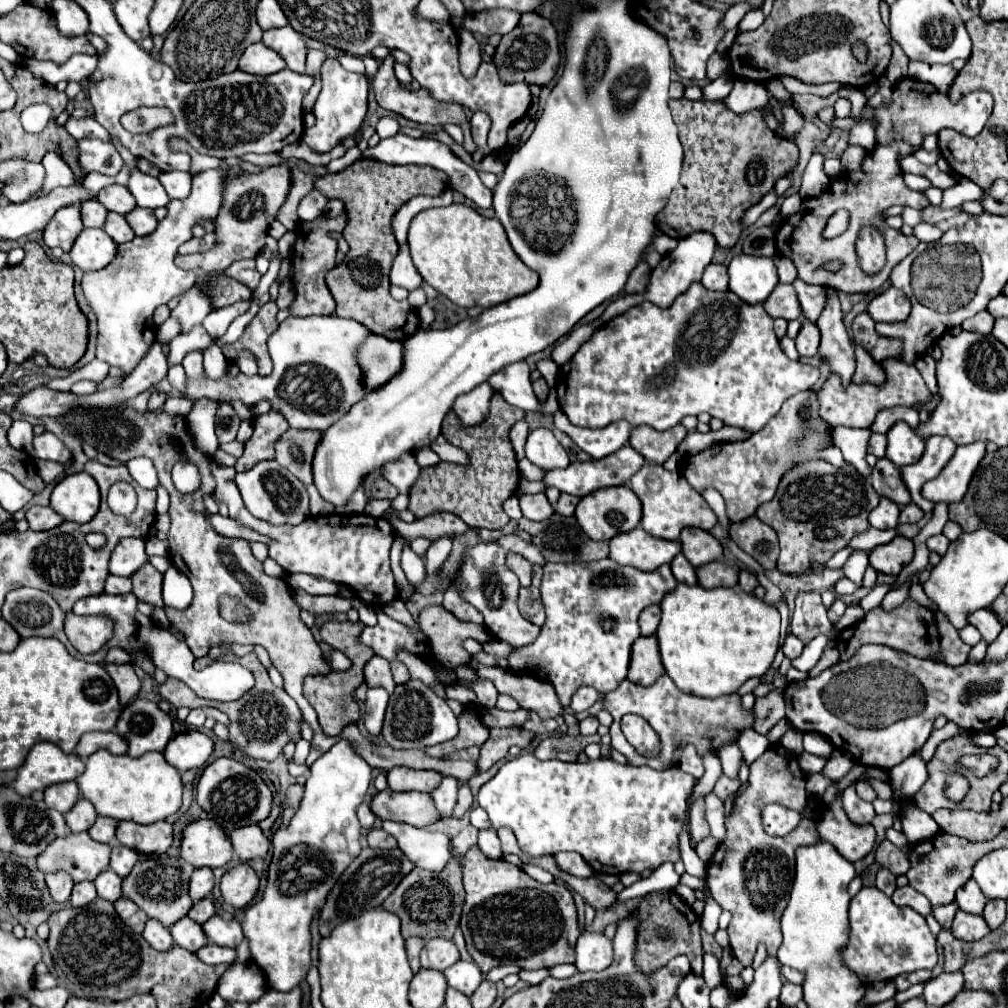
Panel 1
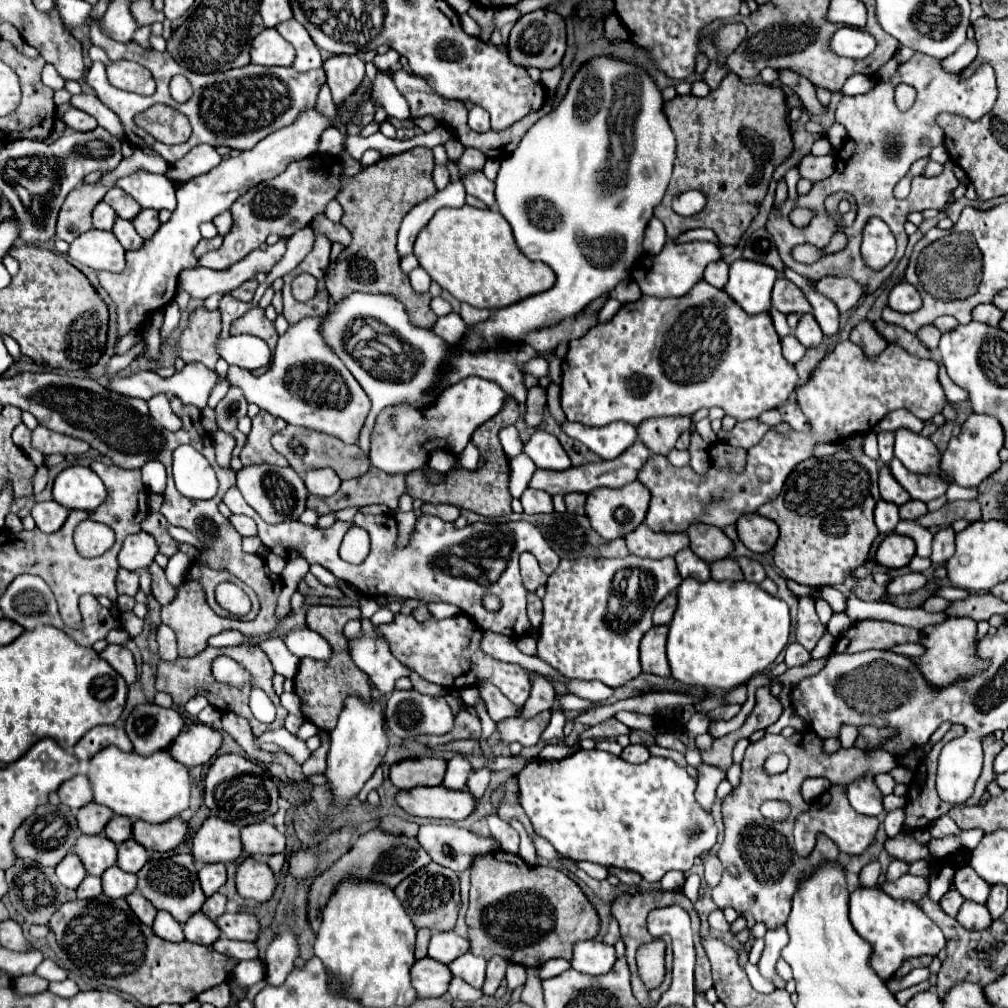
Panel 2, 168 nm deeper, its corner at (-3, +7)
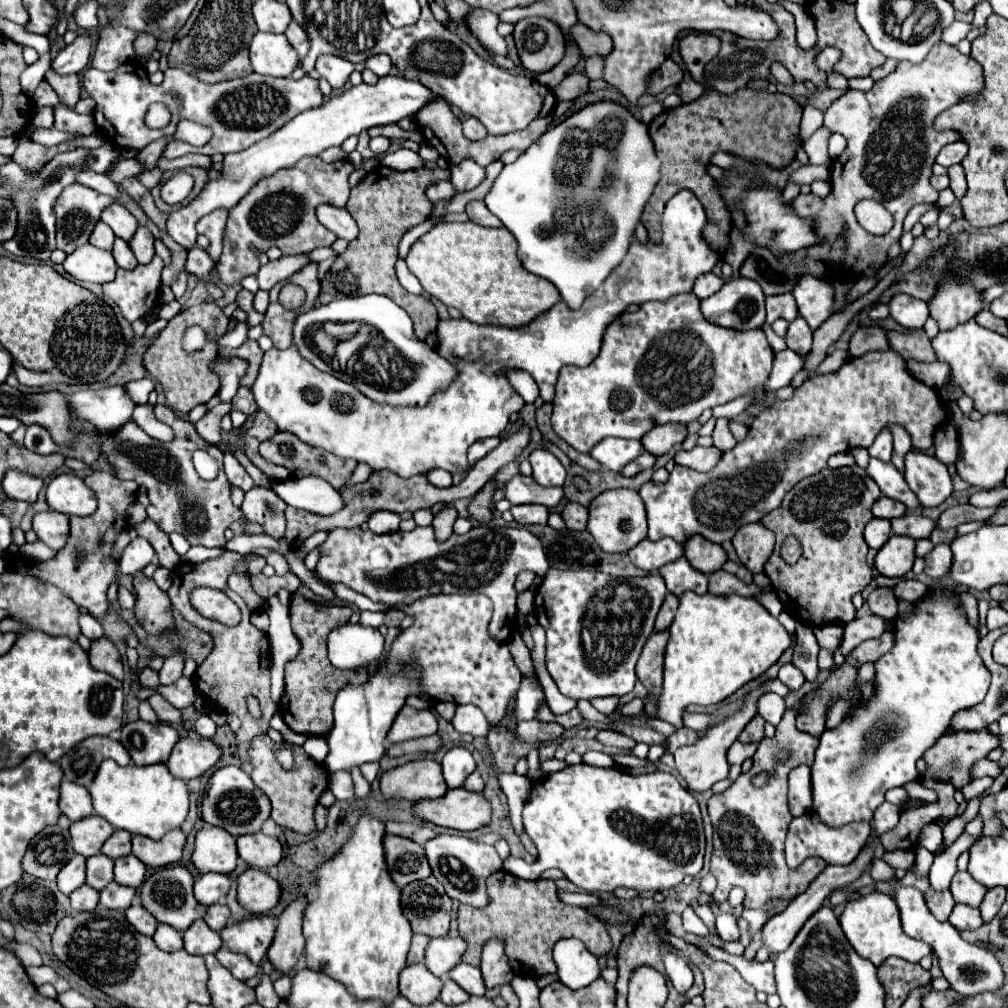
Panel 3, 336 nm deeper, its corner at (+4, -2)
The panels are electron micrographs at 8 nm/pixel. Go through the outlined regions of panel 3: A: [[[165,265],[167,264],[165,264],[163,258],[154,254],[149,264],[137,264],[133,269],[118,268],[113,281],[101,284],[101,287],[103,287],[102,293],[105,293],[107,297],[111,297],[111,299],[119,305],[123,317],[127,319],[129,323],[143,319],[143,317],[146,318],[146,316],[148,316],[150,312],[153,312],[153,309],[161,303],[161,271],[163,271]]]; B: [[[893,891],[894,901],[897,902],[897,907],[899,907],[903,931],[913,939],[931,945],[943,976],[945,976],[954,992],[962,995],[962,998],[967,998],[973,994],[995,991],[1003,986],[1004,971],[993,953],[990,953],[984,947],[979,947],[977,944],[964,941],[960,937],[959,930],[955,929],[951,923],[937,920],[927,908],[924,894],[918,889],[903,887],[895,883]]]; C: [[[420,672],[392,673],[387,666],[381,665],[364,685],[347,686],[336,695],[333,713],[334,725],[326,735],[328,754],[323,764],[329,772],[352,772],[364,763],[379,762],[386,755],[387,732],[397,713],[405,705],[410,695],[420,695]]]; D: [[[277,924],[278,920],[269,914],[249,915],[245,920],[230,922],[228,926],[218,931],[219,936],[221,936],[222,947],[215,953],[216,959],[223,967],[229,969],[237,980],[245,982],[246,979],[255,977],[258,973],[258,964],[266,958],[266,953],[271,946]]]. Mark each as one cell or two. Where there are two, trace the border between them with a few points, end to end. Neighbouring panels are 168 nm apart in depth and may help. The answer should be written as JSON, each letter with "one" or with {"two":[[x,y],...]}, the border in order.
{"A":"one","B":"one","C":"one","D":{"two":[[222,947],[224,946],[234,952],[241,952],[257,964]]}}

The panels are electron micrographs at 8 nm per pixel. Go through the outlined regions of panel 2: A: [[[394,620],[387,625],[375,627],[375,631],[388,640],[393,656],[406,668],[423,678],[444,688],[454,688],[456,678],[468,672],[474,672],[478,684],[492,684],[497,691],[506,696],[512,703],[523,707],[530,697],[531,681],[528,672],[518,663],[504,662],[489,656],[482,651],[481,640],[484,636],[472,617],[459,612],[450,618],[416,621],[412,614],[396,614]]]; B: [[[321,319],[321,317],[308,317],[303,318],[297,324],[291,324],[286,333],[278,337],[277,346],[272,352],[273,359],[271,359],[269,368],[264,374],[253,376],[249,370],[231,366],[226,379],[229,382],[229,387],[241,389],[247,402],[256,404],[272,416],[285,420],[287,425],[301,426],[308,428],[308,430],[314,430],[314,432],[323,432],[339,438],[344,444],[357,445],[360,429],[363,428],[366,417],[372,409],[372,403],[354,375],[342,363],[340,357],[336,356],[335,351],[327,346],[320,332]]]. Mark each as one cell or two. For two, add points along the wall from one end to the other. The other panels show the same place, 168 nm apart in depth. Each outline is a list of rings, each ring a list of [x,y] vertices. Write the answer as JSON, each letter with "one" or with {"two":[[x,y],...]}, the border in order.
{"A":"one","B":"one"}

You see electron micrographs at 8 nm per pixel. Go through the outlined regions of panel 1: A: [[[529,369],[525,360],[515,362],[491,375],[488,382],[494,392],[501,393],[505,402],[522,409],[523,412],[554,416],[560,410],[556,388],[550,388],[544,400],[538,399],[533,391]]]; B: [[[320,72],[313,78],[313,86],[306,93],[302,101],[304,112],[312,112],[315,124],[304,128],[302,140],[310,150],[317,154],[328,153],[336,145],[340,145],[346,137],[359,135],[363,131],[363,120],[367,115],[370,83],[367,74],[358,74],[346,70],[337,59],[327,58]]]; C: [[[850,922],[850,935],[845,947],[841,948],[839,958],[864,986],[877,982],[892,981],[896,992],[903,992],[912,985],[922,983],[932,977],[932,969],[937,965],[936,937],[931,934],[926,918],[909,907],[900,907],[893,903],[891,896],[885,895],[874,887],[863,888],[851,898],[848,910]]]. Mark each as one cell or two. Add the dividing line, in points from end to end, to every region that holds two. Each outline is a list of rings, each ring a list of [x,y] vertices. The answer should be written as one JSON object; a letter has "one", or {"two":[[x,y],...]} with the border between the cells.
{"A":"one","B":{"two":[[320,72],[321,88],[312,105],[312,111]]},"C":{"two":[[930,970],[920,969],[904,972],[891,980]]}}

